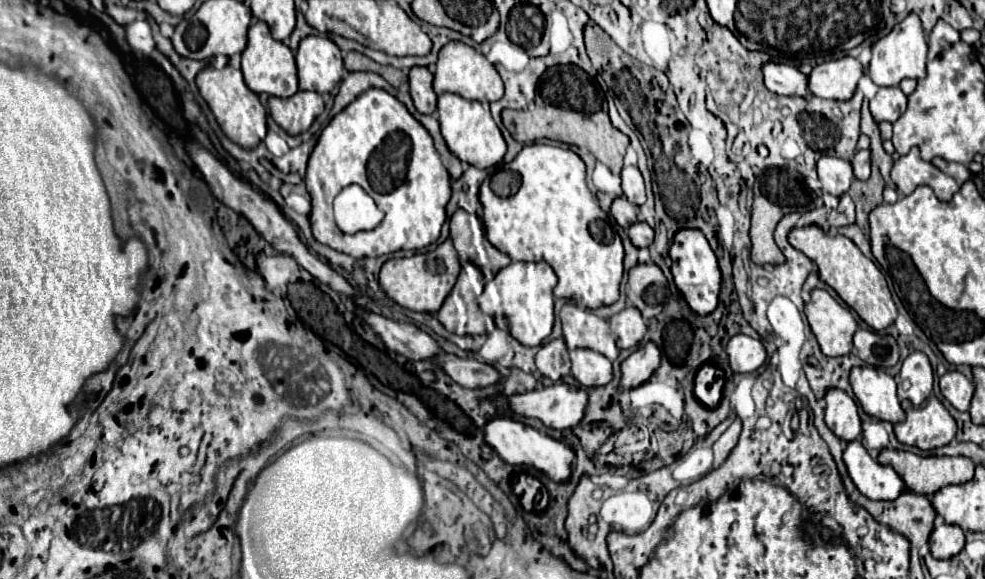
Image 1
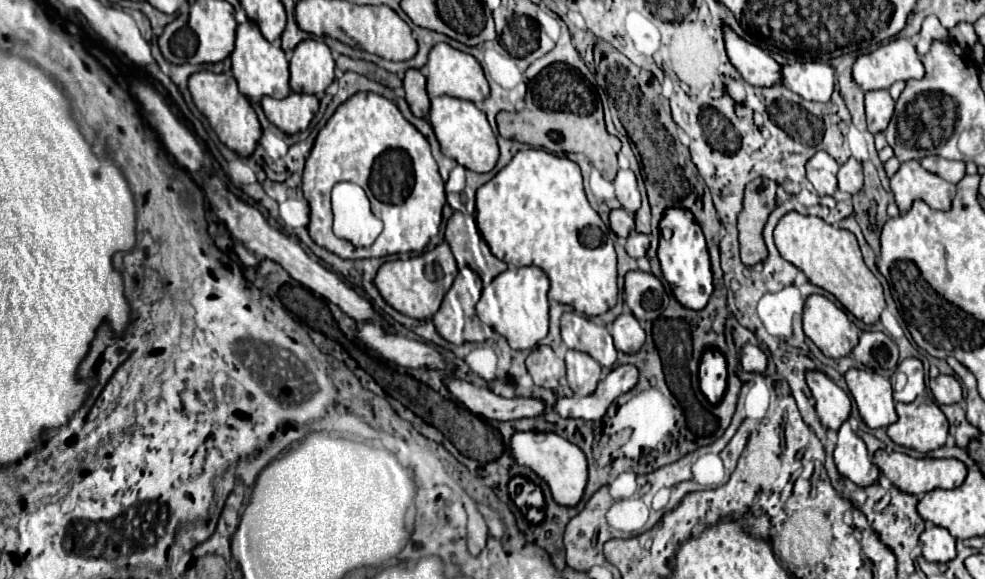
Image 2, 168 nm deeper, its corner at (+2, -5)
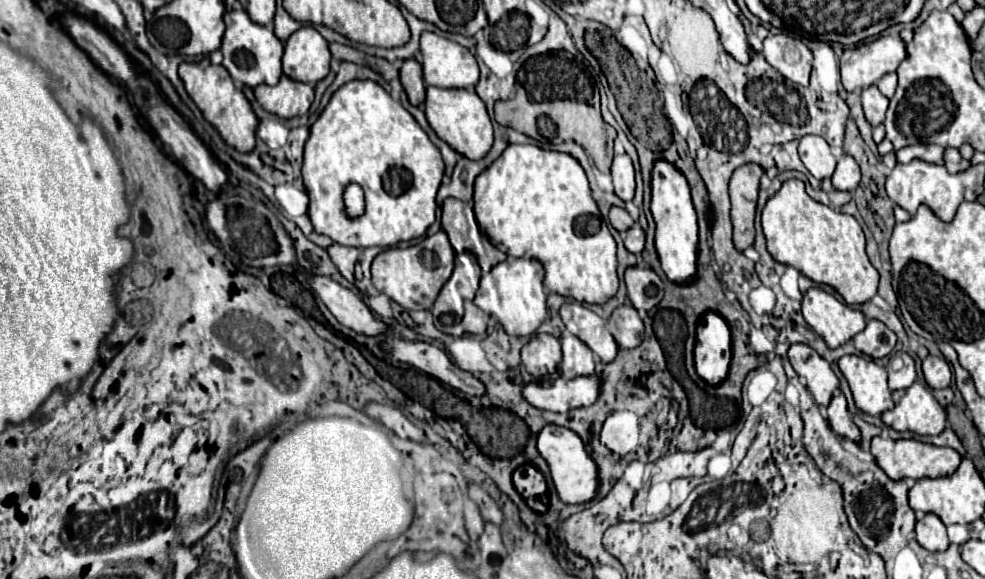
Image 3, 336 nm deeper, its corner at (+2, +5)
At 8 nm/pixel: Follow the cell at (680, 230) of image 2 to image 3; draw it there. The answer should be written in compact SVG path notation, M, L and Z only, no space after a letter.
M654 160L652 168L652 216L656 222L656 250L662 264L664 274L672 282L690 282L696 270L698 256L698 224L696 210L692 206L690 194L680 194L680 190L688 192L688 182L684 174L668 160Z

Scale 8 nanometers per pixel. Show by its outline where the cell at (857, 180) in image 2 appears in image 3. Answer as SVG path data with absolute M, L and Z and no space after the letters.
M842 156L838 160L838 166L836 166L834 174L832 174L834 188L842 190L842 192L854 192L858 182L860 182L860 168L858 168L858 164L850 156Z

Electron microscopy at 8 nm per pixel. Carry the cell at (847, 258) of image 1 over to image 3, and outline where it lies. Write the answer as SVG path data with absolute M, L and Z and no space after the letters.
M786 180L762 208L766 248L774 260L794 266L818 284L832 286L848 304L862 304L876 294L878 272L866 256L864 232L854 216L836 212L806 194L802 180Z

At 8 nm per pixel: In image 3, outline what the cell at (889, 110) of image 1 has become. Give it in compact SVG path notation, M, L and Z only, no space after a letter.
M870 86L866 90L862 90L862 108L866 114L866 120L872 126L878 126L884 122L884 114L888 108L888 98L880 94L880 90L876 86Z

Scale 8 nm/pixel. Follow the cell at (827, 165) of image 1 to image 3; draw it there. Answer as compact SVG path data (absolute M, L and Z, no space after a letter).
M814 134L804 136L800 140L798 154L800 154L800 160L804 162L804 166L808 168L808 172L816 180L830 178L834 174L834 170L836 170L836 158L830 152L828 142L824 138L820 138L820 136L814 136Z

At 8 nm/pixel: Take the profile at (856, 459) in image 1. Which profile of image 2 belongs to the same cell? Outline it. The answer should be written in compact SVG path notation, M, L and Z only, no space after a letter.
M842 424L842 428L838 430L838 444L834 450L834 462L836 468L842 476L850 478L856 486L860 488L868 488L878 484L880 480L880 470L876 464L872 464L866 444L862 442L862 438L858 438L850 424Z

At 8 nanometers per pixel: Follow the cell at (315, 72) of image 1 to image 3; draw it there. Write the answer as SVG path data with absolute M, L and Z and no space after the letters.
M302 26L286 40L282 56L282 70L286 76L298 82L316 84L328 76L330 72L328 62L330 62L328 42L316 28Z

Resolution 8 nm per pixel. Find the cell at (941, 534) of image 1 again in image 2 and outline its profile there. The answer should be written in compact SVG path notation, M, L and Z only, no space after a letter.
M940 526L924 530L920 536L922 556L928 562L950 562L956 556L956 538Z

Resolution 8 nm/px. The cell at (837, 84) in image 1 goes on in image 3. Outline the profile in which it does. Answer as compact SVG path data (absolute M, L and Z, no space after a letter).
M770 34L762 42L762 54L766 62L776 68L786 80L808 86L812 52L802 44L802 40L788 34Z

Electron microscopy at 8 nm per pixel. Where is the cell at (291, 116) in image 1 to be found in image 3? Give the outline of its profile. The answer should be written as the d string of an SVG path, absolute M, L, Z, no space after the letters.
M282 76L276 86L256 86L254 96L266 112L280 118L294 118L308 112L314 100L314 86L306 86L304 82L294 82L292 78Z

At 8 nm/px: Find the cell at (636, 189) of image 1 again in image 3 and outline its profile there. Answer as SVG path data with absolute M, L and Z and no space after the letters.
M628 154L622 156L614 156L612 162L612 182L614 182L614 192L618 198L622 198L624 202L634 198L634 168L632 168L632 160Z

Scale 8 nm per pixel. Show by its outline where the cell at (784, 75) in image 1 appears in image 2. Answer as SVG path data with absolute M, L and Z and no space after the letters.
M724 28L724 40L730 62L738 68L748 84L770 88L782 82L782 68L768 52L740 40L730 28Z

